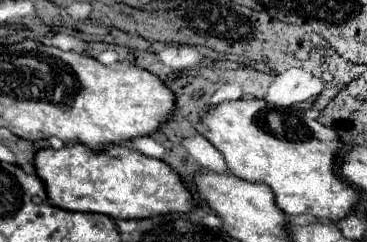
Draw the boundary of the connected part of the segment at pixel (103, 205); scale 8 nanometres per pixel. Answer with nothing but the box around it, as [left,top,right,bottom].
[34,143,194,219]

